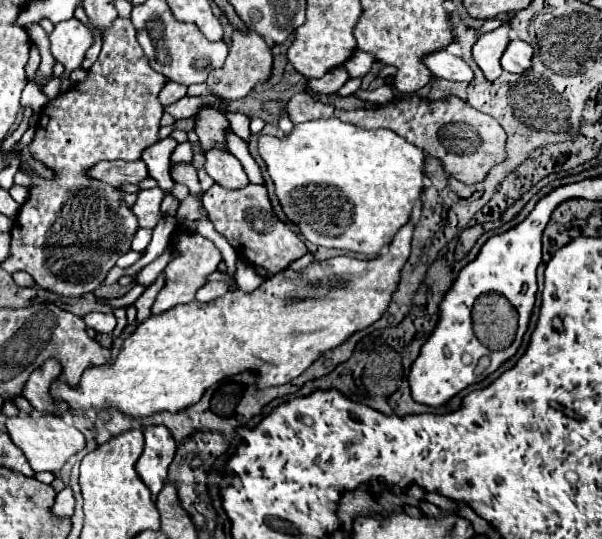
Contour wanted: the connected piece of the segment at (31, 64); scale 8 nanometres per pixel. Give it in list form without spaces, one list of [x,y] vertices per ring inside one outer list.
[[[34,45],[34,47],[32,47],[32,53],[30,53],[30,59],[28,59],[28,63],[26,63],[26,79],[28,79],[28,81],[34,81],[38,67],[40,67],[40,53],[38,53],[38,47]]]

